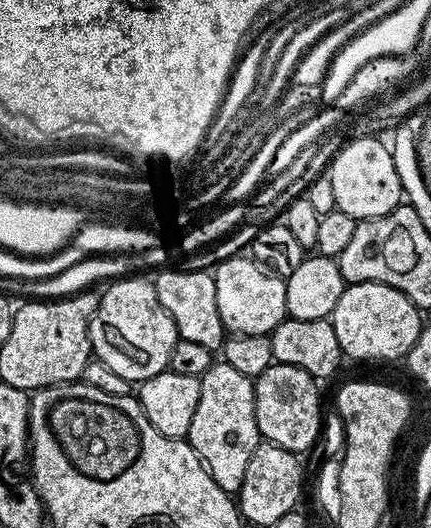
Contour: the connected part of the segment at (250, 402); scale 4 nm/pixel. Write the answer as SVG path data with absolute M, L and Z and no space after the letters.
M221 359L210 365L200 379L199 407L195 407L197 417L191 419L187 440L200 455L211 479L215 479L225 493L235 495L241 490L251 455L263 441L255 419L254 378L235 371L235 367Z

